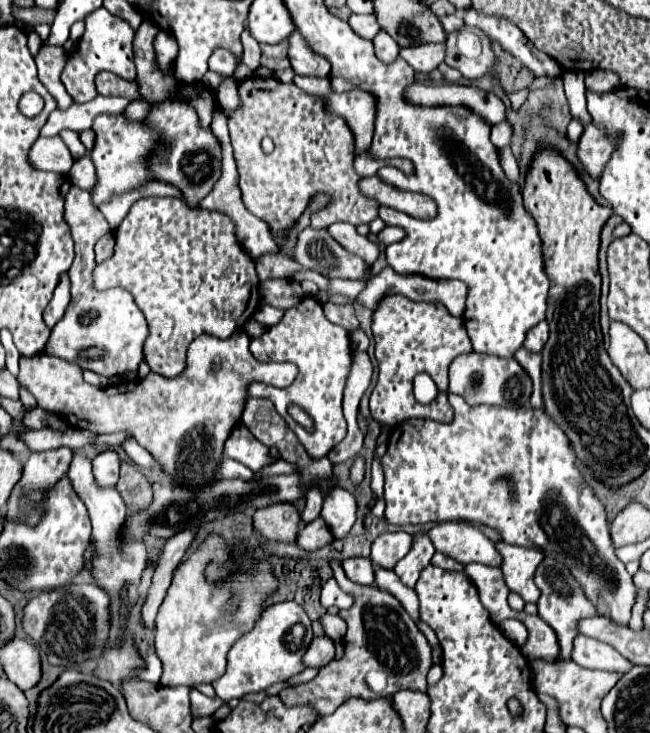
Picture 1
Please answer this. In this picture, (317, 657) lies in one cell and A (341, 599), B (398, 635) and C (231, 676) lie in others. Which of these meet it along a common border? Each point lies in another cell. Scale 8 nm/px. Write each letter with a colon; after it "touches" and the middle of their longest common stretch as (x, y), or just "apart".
A: apart
B: touches (327, 663)
C: touches (305, 653)

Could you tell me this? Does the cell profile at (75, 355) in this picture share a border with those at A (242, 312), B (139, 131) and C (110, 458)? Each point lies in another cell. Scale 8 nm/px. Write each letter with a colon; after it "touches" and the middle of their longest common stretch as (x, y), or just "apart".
A: touches (134, 303)
B: touches (92, 202)
C: apart

